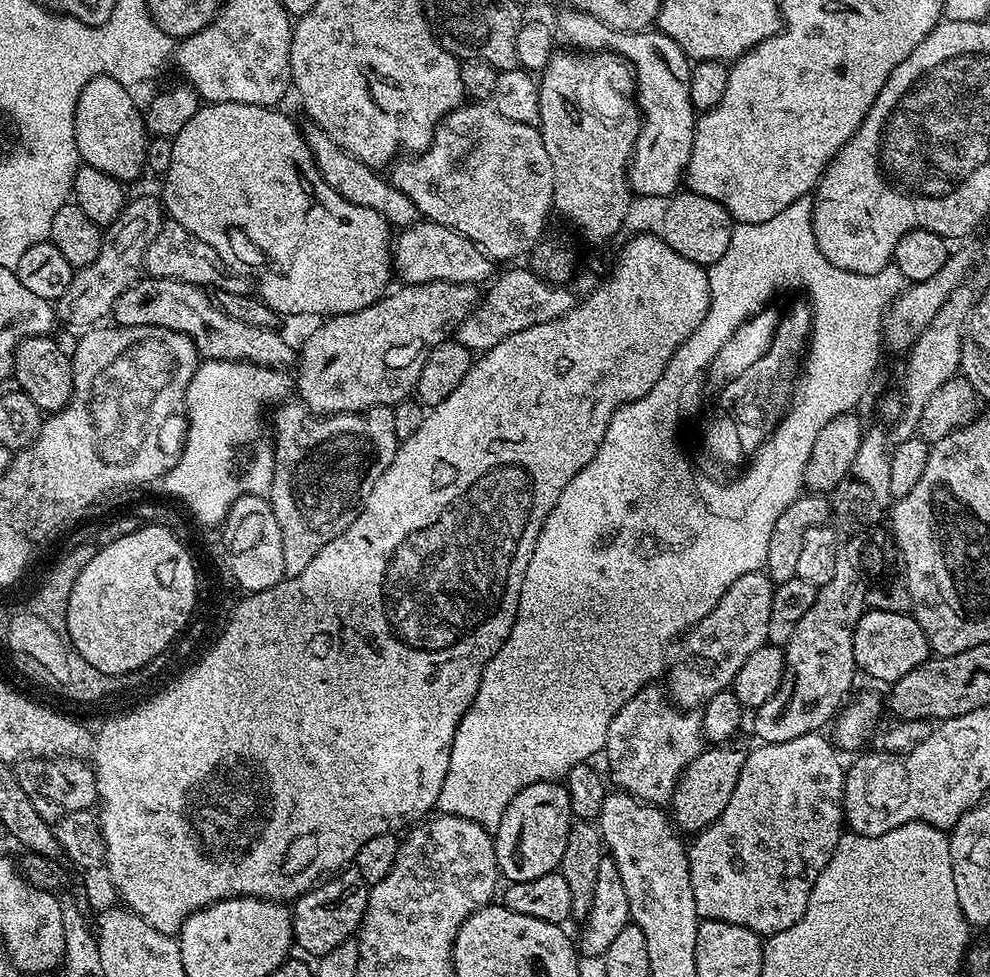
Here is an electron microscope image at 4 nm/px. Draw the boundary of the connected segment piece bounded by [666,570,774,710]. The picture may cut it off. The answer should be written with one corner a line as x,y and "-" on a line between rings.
767,571
742,574
742,578
722,594
718,606
683,633
679,641
680,657
673,664
671,661
666,672
666,692
677,708
696,710
714,698
714,694
729,691
746,658
768,643
773,587

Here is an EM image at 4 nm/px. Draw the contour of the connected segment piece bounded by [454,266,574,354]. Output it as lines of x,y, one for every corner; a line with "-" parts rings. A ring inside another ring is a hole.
512,266
509,272
504,272
491,281
492,289
488,297
481,299
461,324
456,325
454,339
466,346
473,354
489,352
498,342
510,338
510,334
518,334
518,330
530,330
530,326
542,326
542,322
557,320
564,316
574,303
574,297
564,292
563,287
550,284
535,271
527,267

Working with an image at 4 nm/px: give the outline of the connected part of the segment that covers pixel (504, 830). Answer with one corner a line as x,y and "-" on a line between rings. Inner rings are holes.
543,780
534,786
526,786
526,790
518,793
514,802
506,806
506,814
502,814
502,822
498,822
494,830
496,865
500,867
501,877
517,884
557,871
573,823
570,798
563,783

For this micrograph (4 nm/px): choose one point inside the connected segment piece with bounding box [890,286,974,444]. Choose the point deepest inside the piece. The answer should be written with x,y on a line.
934,357

